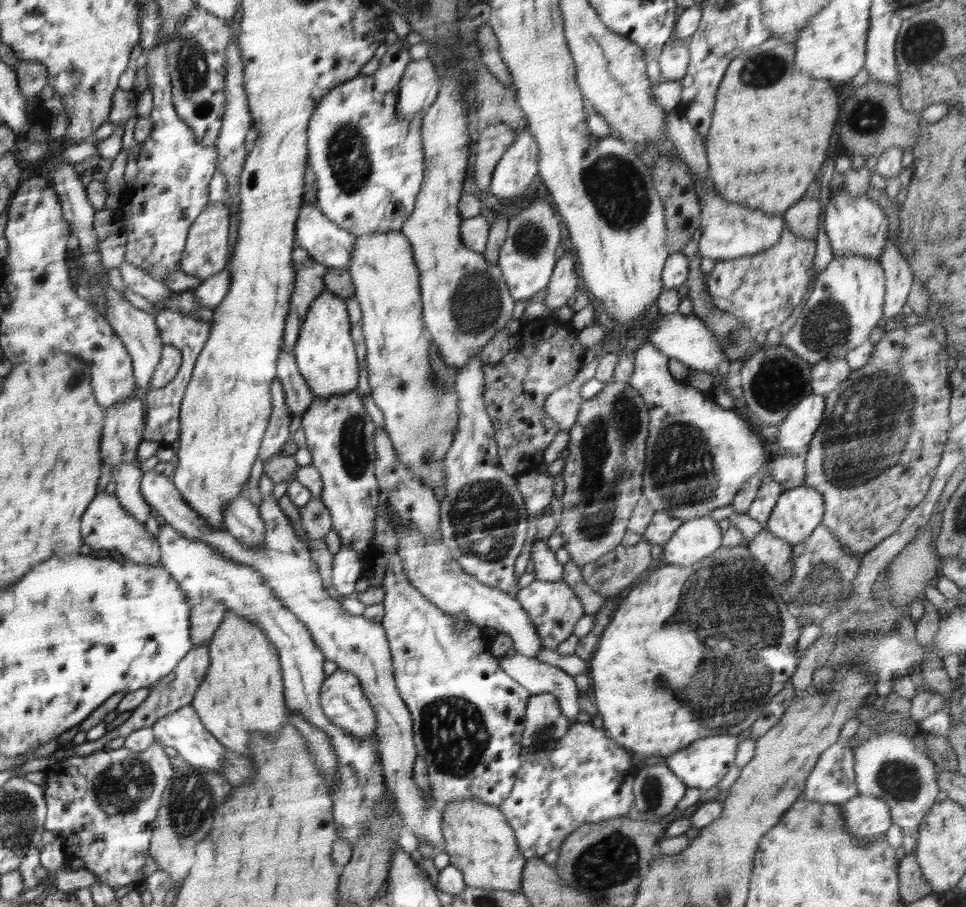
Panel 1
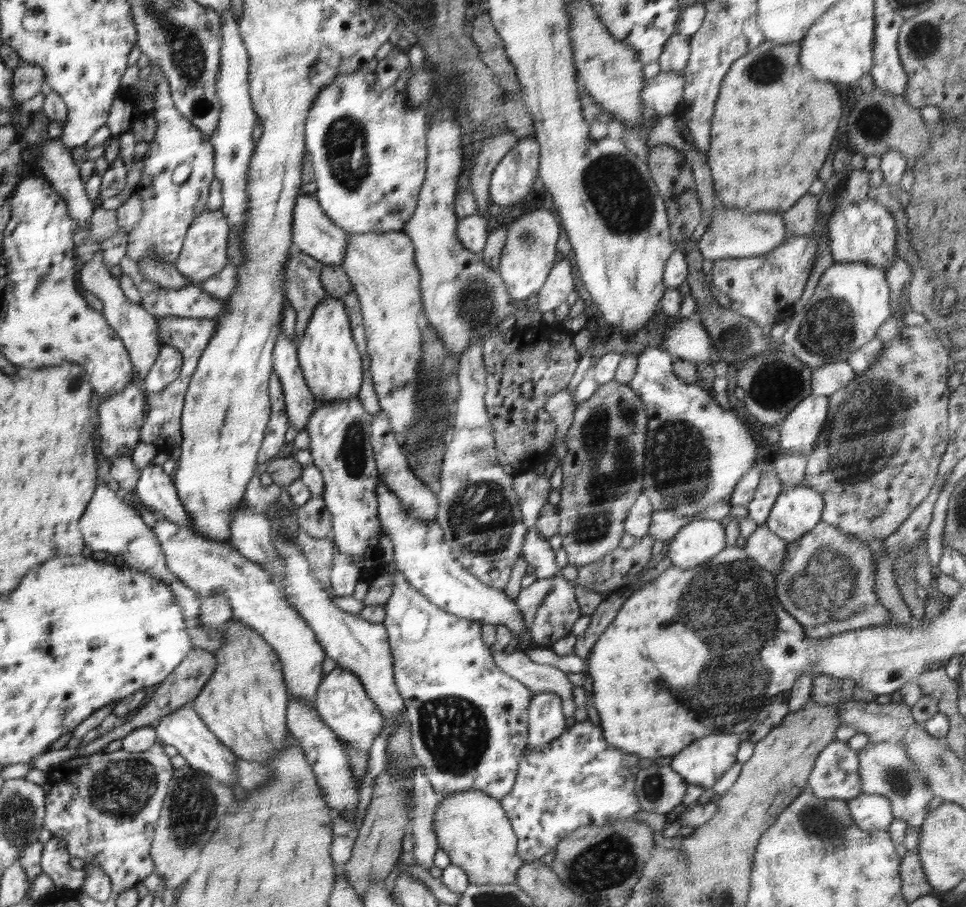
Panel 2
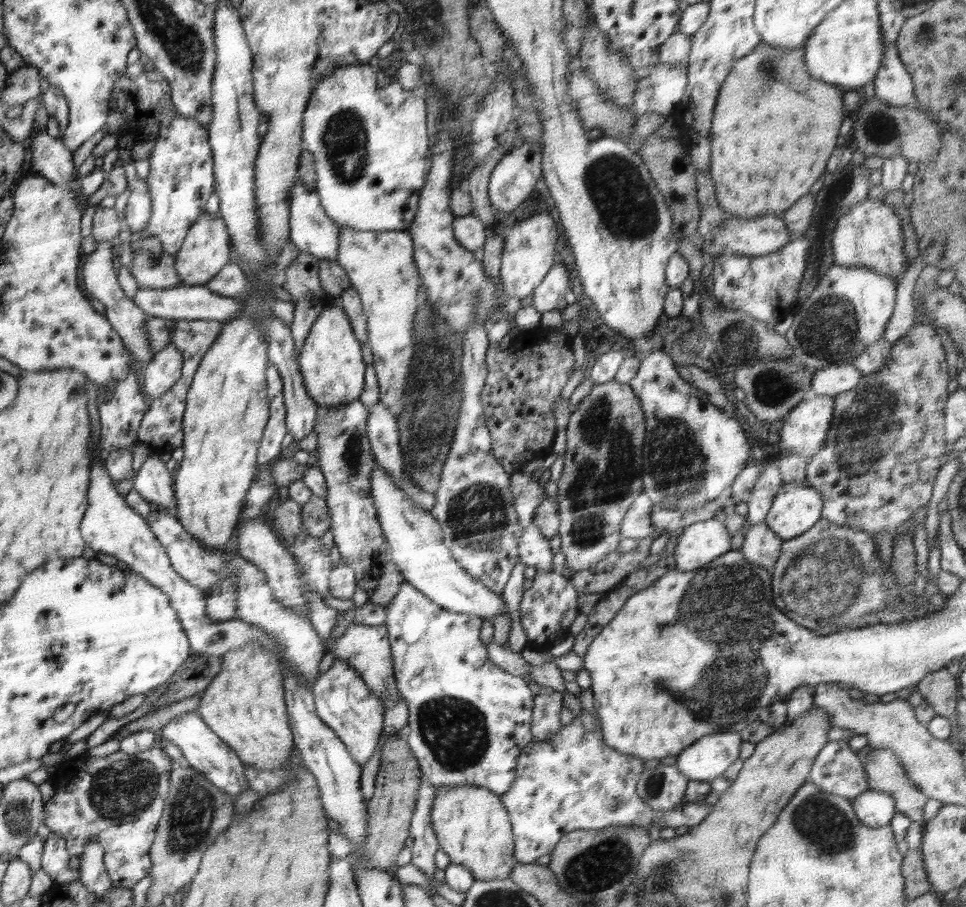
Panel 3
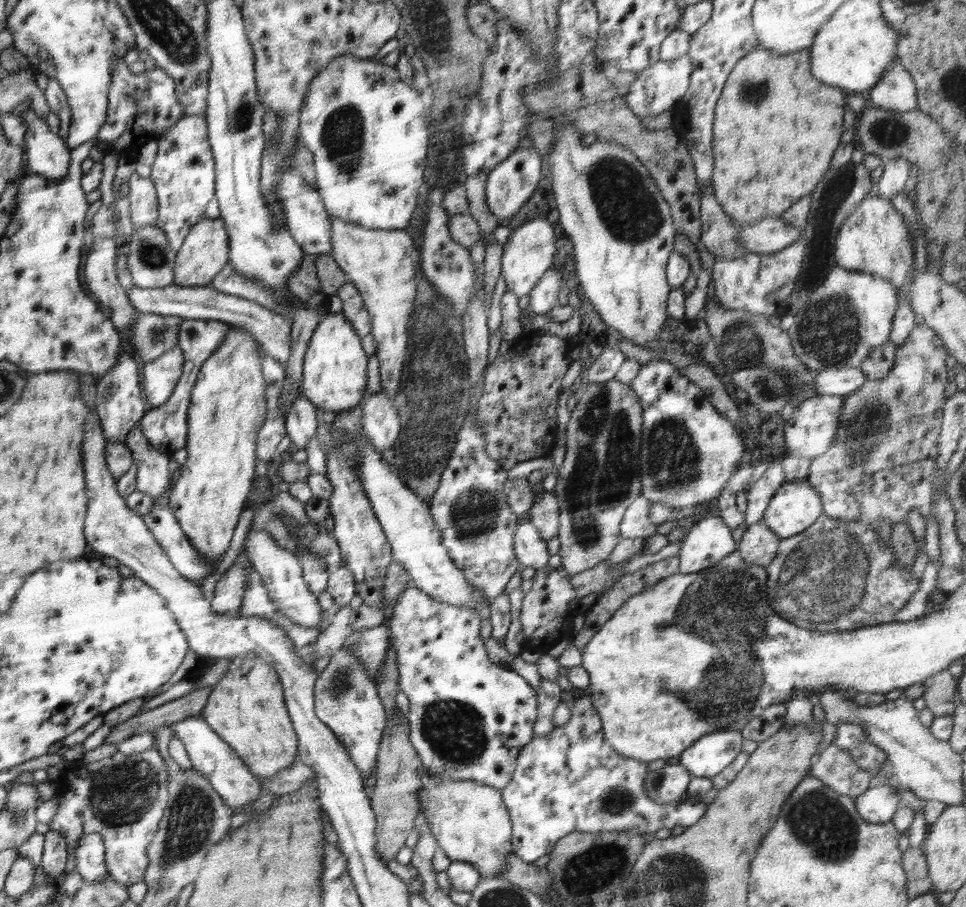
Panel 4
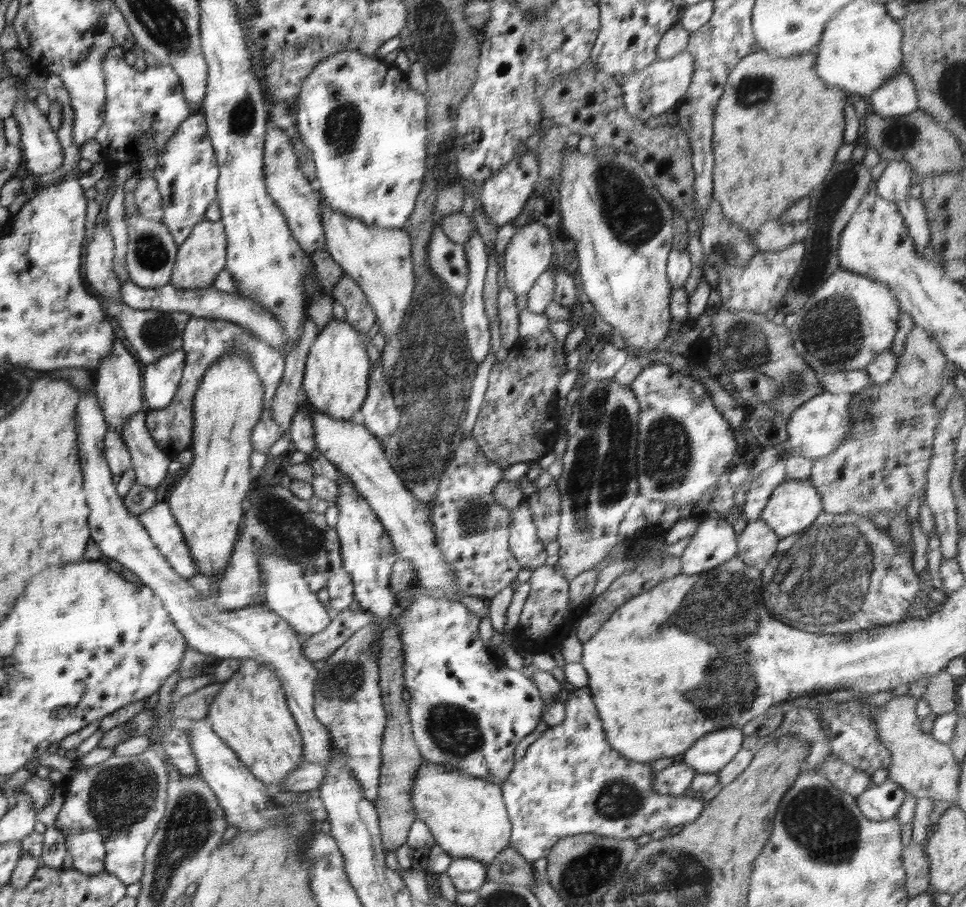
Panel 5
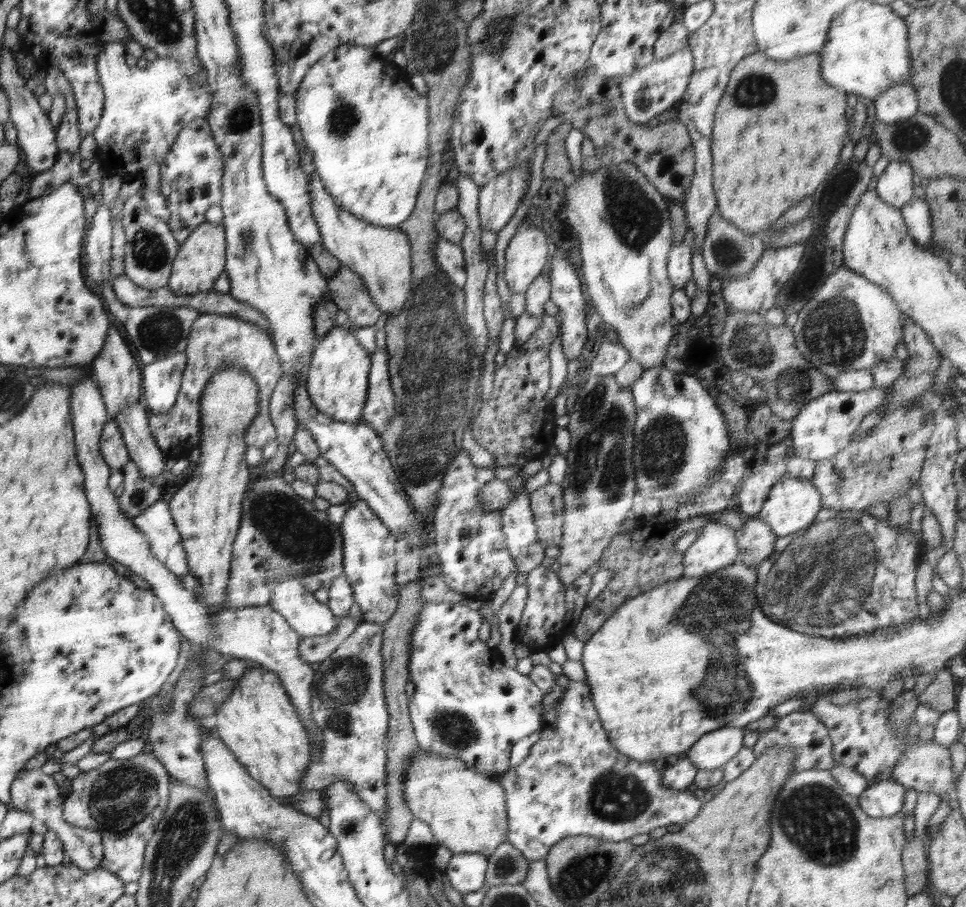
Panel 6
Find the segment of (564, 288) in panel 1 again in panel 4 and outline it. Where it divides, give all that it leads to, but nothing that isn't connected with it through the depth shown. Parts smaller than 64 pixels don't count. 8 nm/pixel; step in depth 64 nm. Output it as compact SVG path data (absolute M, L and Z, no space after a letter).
M555 268L548 269L529 294L529 310L534 314L545 314L558 304L562 273Z

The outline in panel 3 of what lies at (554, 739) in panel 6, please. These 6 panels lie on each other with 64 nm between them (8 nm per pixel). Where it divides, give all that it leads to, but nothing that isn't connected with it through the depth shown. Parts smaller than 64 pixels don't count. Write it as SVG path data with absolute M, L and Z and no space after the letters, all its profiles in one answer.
M584 710L572 720L572 723L564 725L558 735L551 737L544 741L532 741L525 748L522 749L520 756L517 760L516 765L516 778L514 779L513 785L508 789L508 792L501 794L501 801L503 802L504 808L508 811L509 819L512 825L513 832L513 844L514 844L514 860L522 864L530 864L531 862L536 862L541 856L550 855L557 845L557 842L561 840L565 834L572 832L573 830L580 829L605 829L609 826L637 826L642 827L650 832L652 828L658 824L663 828L678 828L679 826L694 827L698 826L709 814L711 814L711 805L706 802L696 802L696 803L685 803L685 808L673 808L672 810L667 810L662 812L661 810L652 810L639 796L636 792L637 782L640 778L642 772L644 772L644 765L640 758L636 756L608 756L608 754L614 754L614 750L610 750L604 742L602 742L602 732L600 732L600 720L596 716L588 713Z

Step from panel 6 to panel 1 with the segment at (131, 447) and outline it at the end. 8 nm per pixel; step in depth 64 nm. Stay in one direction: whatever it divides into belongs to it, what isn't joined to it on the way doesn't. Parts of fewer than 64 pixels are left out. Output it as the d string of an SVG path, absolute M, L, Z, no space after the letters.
M154 470L143 474L140 494L144 502L154 508L164 524L182 533L186 539L201 540L213 546L224 558L253 566L263 576L263 580L266 580L274 597L306 625L314 644L322 651L325 660L336 662L338 669L346 670L358 677L362 692L370 701L376 715L374 739L378 740L381 772L385 786L393 796L393 806L399 812L403 824L414 832L418 840L427 840L435 852L445 852L441 825L445 810L441 805L427 805L425 794L413 779L413 766L418 757L412 736L413 720L395 685L392 655L384 627L381 623L372 622L362 615L354 616L346 612L338 601L330 598L324 589L316 563L311 560L310 551L296 536L291 520L284 515L278 506L279 502L272 498L275 483L264 473L259 484L262 495L262 504L258 506L259 515L266 524L261 549L245 547L225 530L212 530L202 518L198 518L199 514L184 502L170 478L162 477L162 474Z

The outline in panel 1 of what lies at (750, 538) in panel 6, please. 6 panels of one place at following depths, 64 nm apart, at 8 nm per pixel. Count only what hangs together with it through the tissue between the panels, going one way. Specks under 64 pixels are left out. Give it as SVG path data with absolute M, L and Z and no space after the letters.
M764 529L751 540L747 549L765 566L768 575L779 585L786 584L793 575L793 545L774 537Z

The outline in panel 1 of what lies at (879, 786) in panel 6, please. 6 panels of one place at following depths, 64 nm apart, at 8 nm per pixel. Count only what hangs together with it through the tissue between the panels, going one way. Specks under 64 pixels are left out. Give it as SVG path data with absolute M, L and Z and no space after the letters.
M858 794L841 803L845 830L862 843L879 840L893 823L884 800L872 795Z

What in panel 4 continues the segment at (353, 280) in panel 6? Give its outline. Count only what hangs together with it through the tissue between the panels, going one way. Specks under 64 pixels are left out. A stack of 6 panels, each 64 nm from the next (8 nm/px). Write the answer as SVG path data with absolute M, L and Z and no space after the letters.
M348 280L336 294L343 304L343 315L350 321L359 337L371 332L371 318L358 289Z

